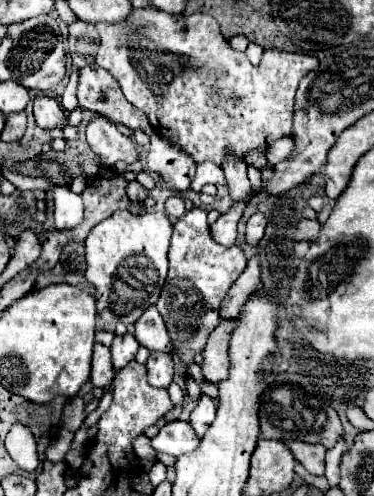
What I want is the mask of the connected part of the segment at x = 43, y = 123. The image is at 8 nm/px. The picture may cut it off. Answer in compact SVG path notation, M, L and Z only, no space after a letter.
M36 96L32 102L34 102L34 118L40 128L64 128L68 116L60 108L58 100L48 96Z

